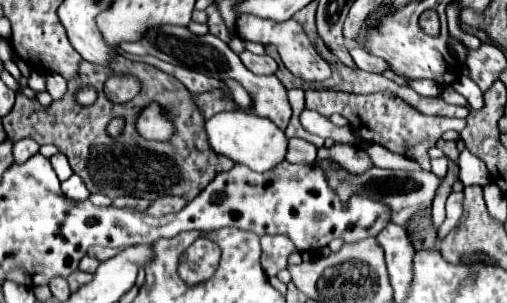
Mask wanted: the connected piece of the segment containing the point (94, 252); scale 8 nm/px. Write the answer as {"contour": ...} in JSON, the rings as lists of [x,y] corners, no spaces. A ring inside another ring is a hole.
{"contour":[[[89,247],[87,255],[91,255],[91,257],[99,259],[99,261],[107,261],[107,259],[115,257],[115,255],[119,253],[119,251],[121,251],[121,249],[105,249],[105,247]]]}

